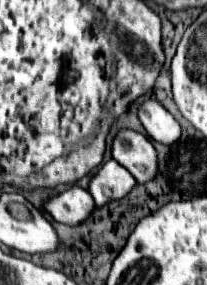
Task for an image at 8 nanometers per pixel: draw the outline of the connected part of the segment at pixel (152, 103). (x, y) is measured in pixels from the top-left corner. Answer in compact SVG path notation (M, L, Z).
M146 100L138 110L140 122L148 136L160 144L174 144L182 136L182 128L176 118L156 100Z

